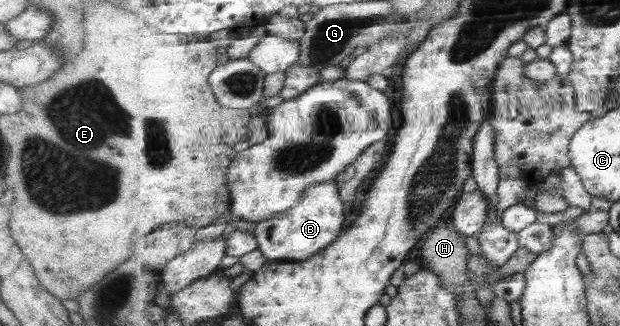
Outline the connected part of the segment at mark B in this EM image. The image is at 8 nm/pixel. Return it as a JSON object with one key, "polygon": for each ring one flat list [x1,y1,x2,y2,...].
{"polygon":[[336,180,329,182,320,182,314,184,306,190,306,194,297,206,291,210,286,210,281,214,276,214,269,220,257,222,254,235,258,240,258,250,268,259,283,262,303,262,310,260,312,256,319,254,325,250,329,245,334,244,337,238,341,236,345,226,345,202,339,194,339,187]]}

